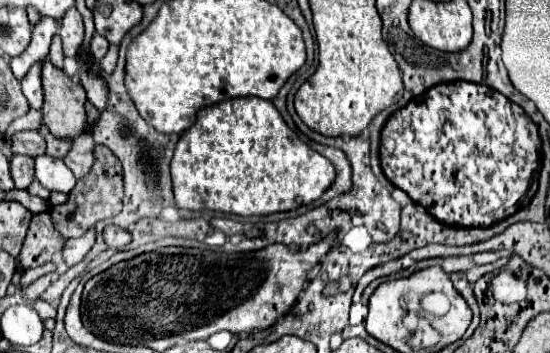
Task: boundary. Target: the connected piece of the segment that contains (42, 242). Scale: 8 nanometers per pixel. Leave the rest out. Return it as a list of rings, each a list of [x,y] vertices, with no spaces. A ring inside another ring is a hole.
[[[37,213],[31,219],[31,227],[27,233],[27,239],[23,243],[23,251],[19,255],[19,265],[23,269],[39,267],[43,263],[49,263],[57,249],[65,247],[65,237],[55,231],[49,213]]]

